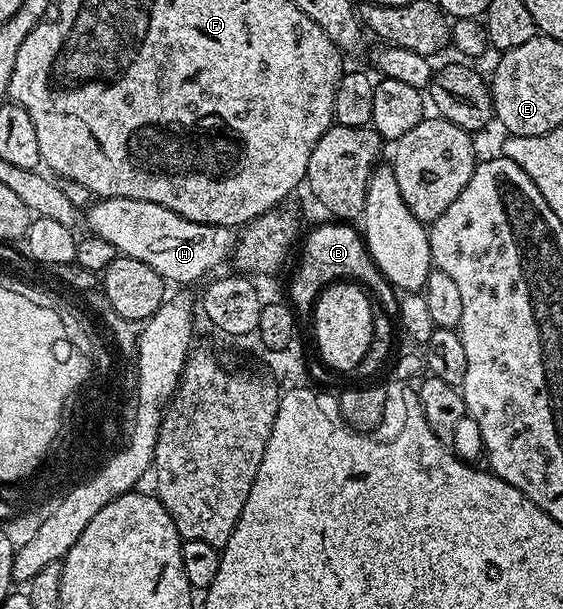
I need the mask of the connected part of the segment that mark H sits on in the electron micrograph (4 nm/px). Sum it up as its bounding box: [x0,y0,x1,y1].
[87,198,238,284]

